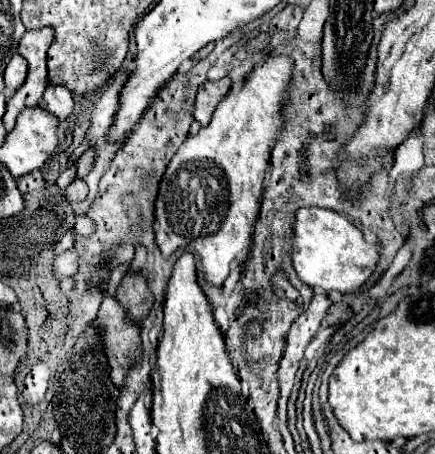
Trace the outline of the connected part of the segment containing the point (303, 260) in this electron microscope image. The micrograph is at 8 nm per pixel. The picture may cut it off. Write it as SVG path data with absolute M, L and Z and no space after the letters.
M302 207L294 217L294 245L292 245L292 267L300 281L310 287L320 287L324 291L352 293L370 277L378 261L378 245L368 243L362 231L348 221L344 215L320 209Z

